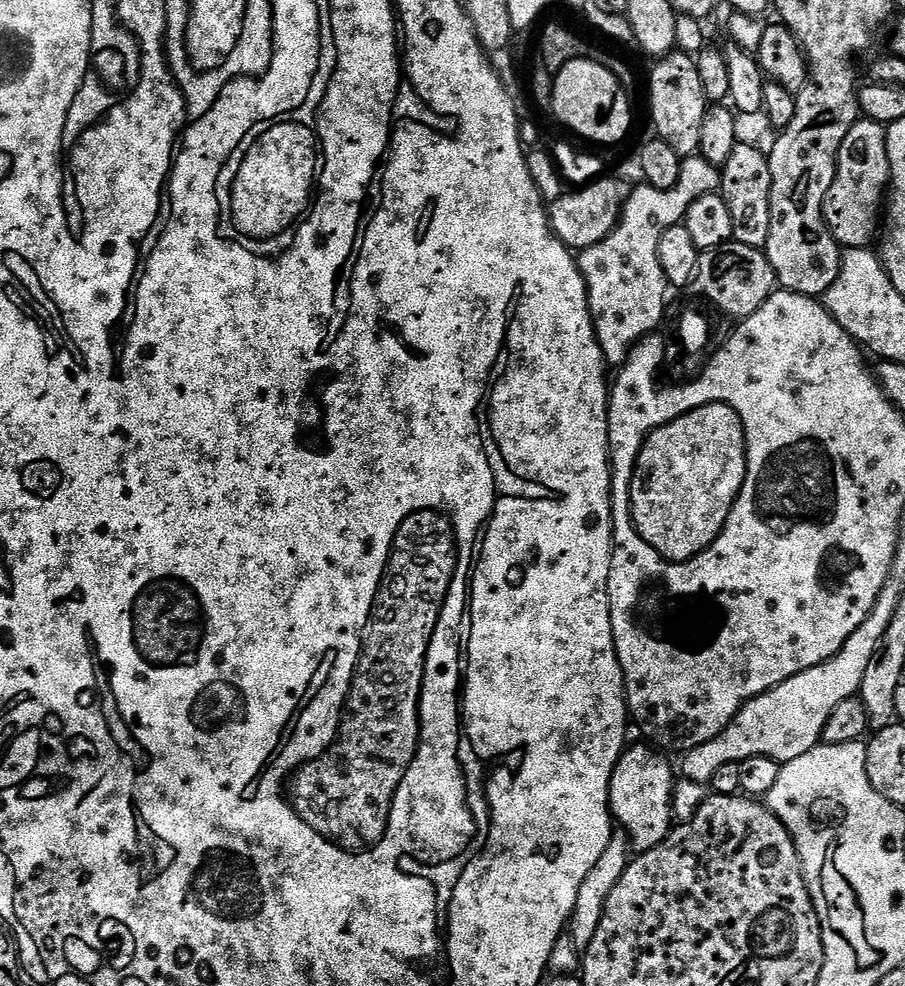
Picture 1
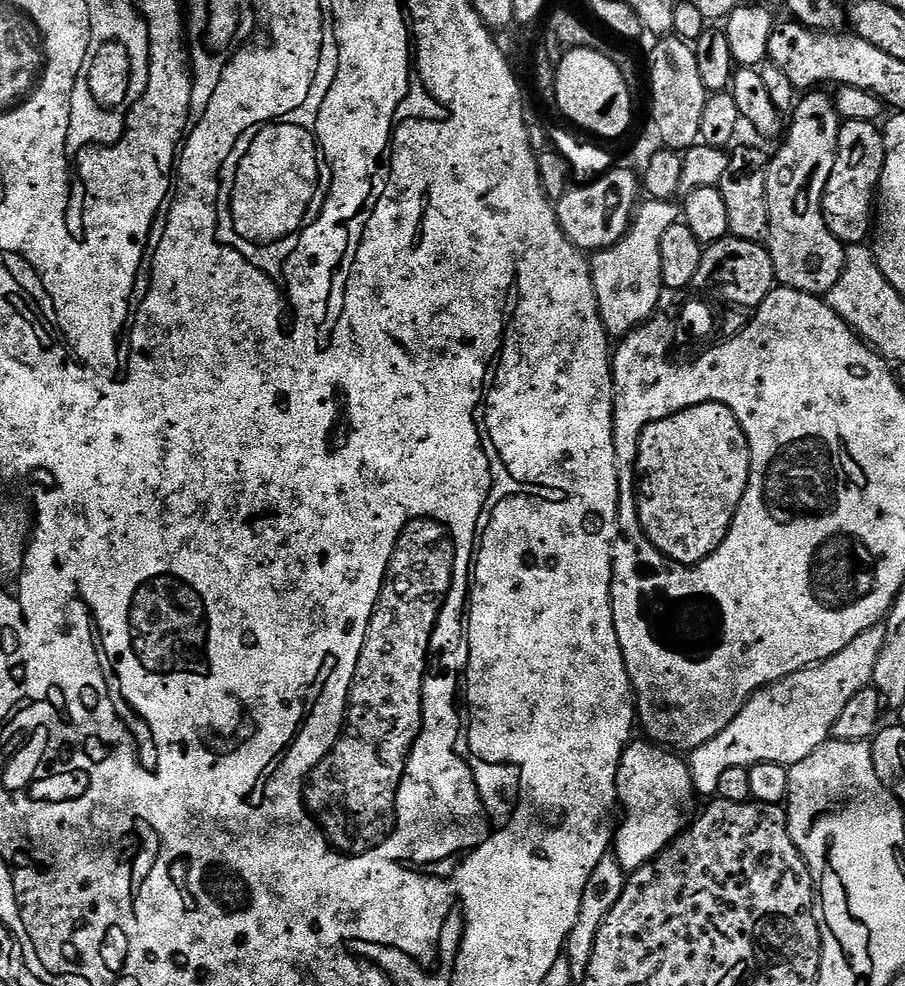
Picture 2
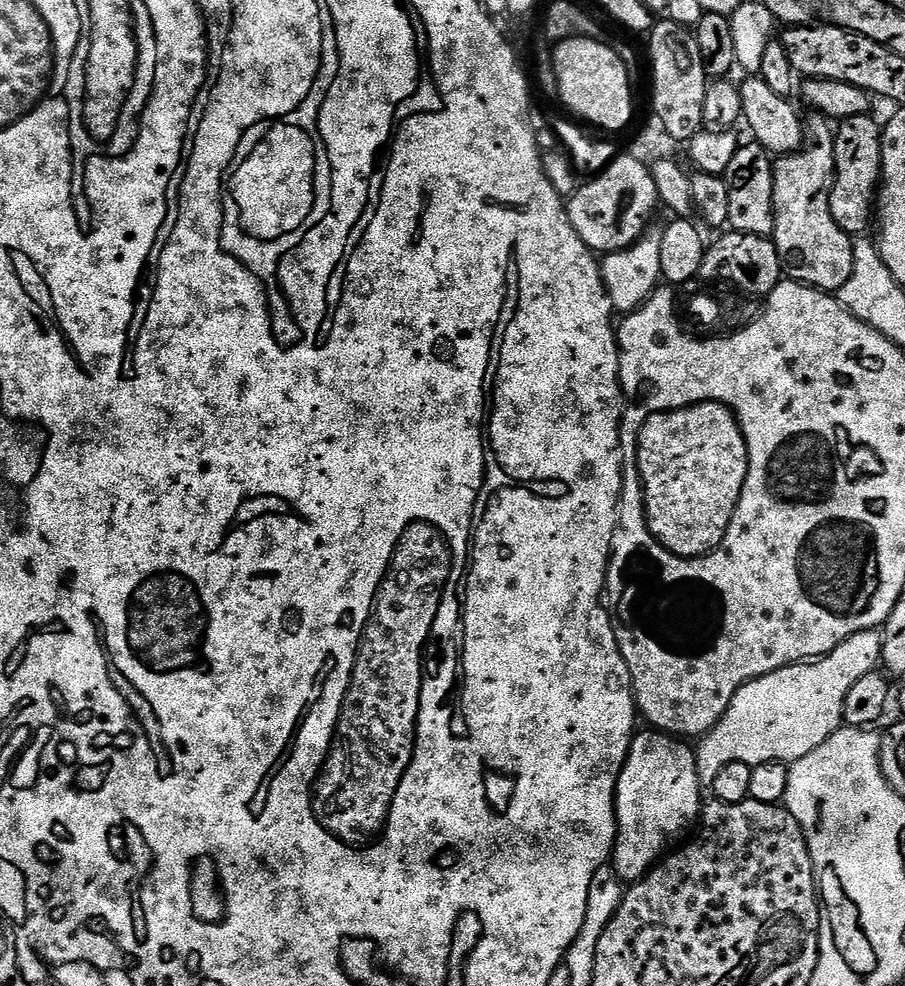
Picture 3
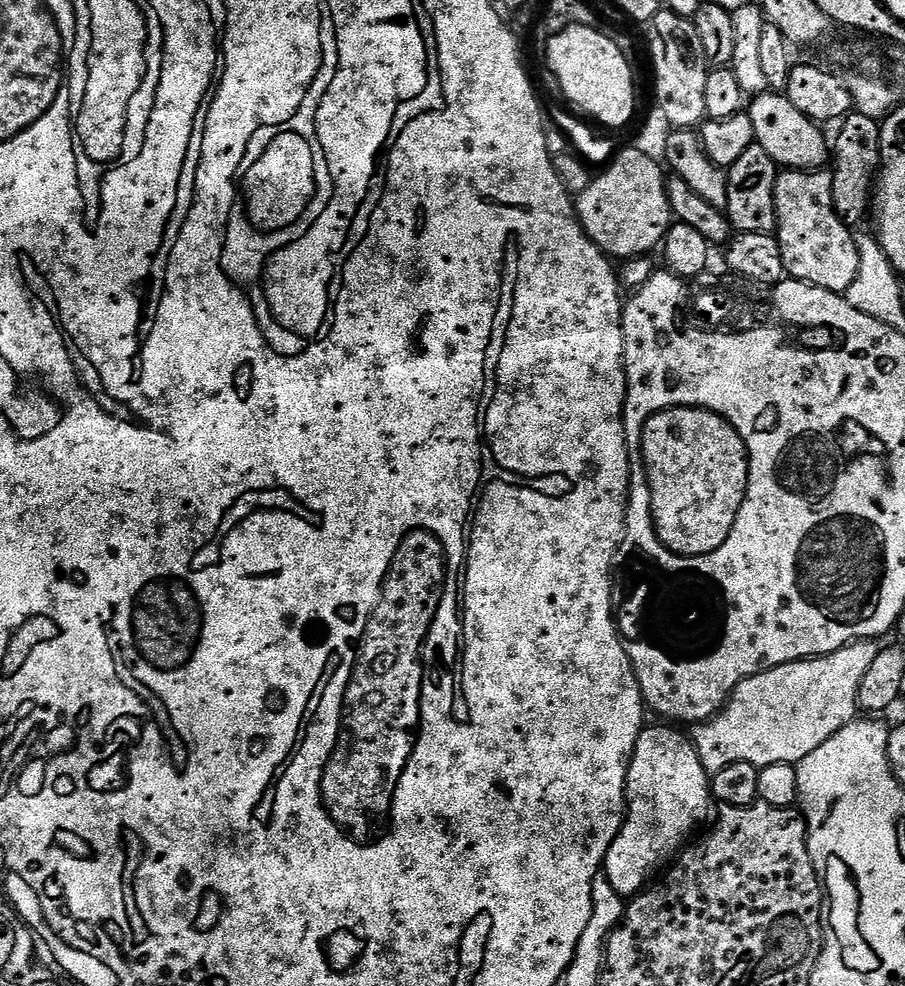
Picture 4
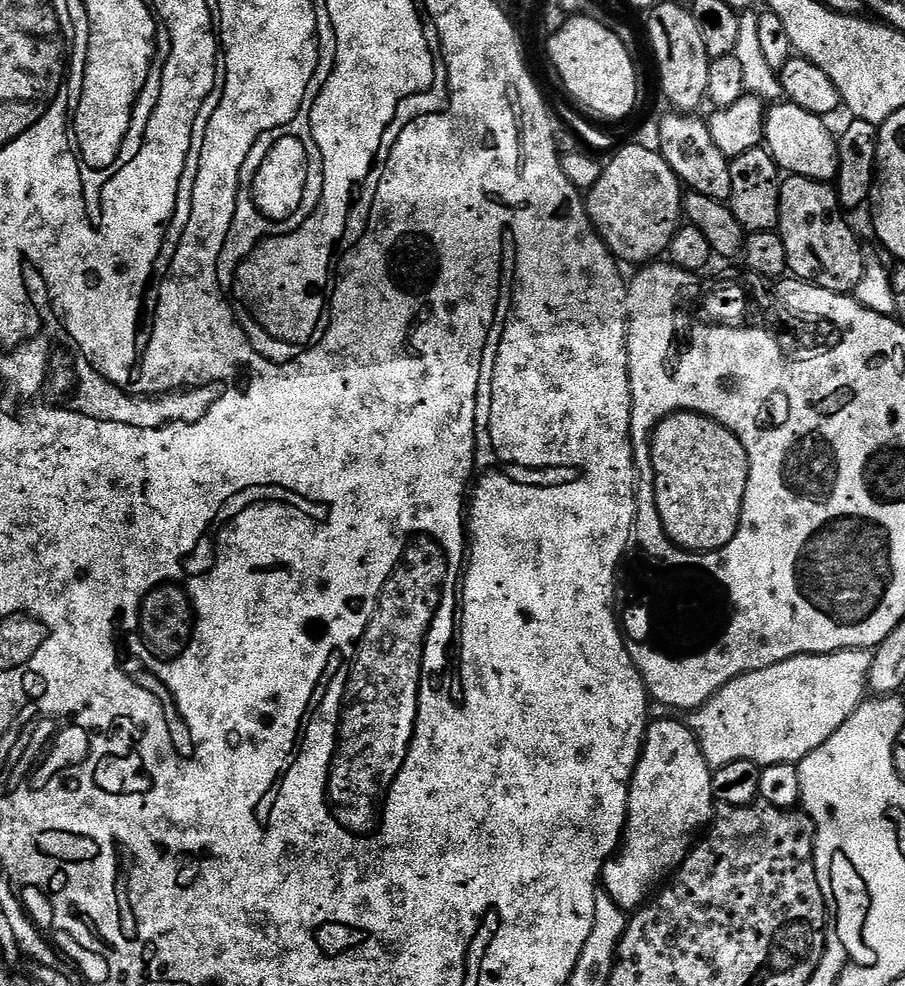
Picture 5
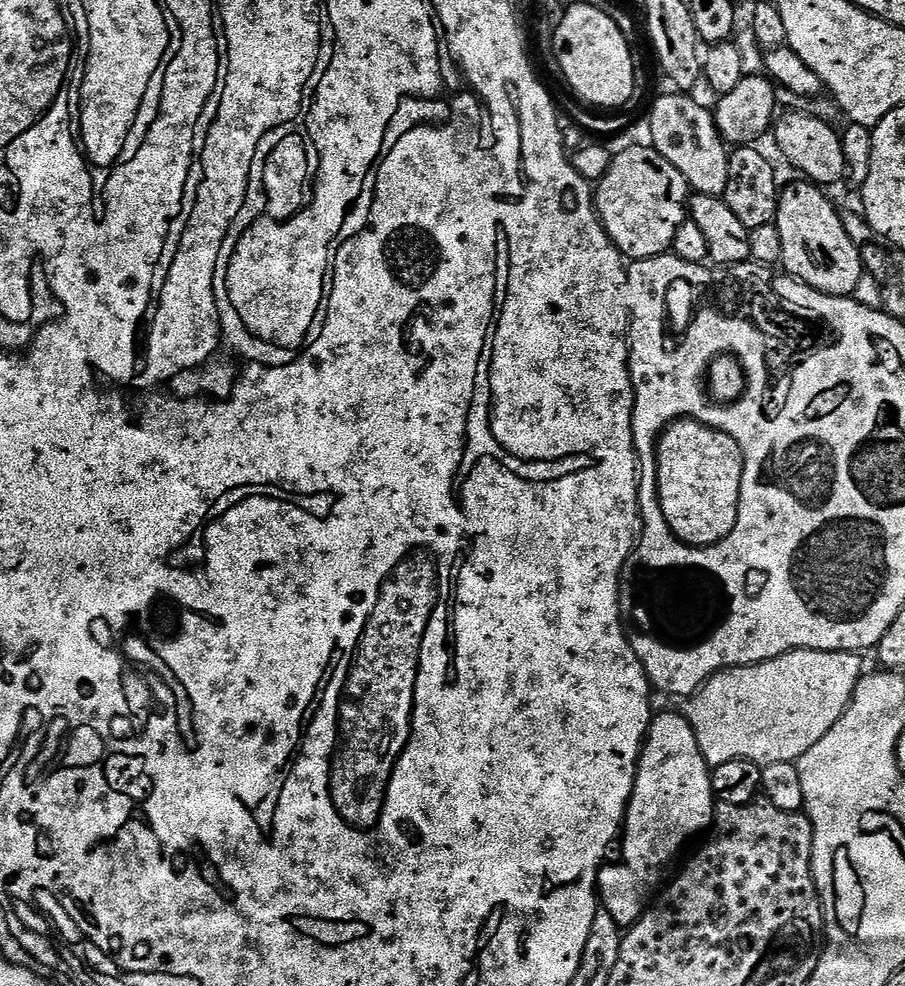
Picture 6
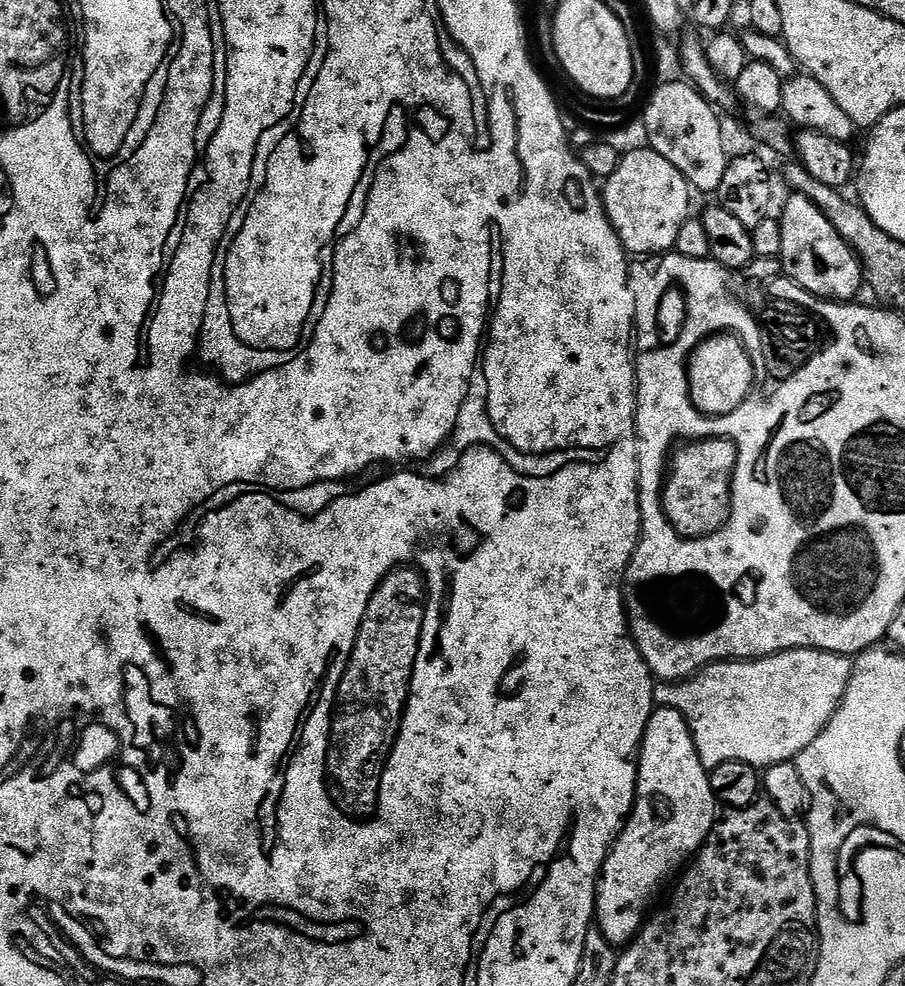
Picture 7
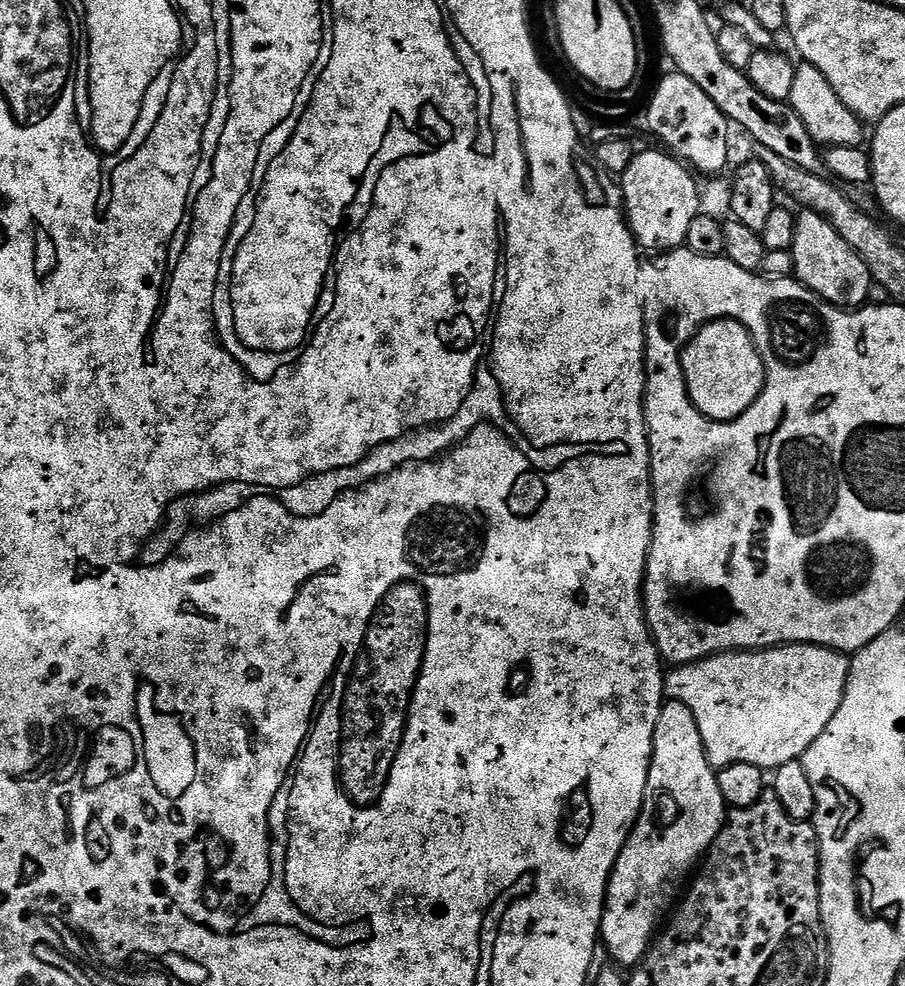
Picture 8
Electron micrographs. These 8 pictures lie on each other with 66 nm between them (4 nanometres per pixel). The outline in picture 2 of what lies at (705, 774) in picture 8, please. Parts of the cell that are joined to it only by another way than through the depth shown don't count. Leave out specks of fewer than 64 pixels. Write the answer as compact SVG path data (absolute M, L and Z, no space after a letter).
M633 739L628 749L622 754L618 774L616 775L616 799L619 811L624 811L624 817L619 817L618 827L614 832L614 855L624 868L625 873L637 872L646 866L660 852L665 852L672 845L673 840L685 831L684 815L688 812L688 799L693 799L694 789L692 775L688 769L689 761L683 755L669 750L647 739Z

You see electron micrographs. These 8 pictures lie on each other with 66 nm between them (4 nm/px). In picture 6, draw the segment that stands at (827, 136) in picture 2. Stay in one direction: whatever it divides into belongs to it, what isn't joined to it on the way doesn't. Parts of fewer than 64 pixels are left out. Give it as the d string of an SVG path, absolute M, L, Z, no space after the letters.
M803 178L797 179L797 181L797 184L790 185L785 192L783 189L779 193L780 205L774 221L778 234L782 234L783 271L819 292L825 292L831 296L851 297L856 291L858 282L866 275L859 247L850 238L850 234L846 234L841 209L838 210L832 205L831 198L824 193L827 191L821 185L813 184Z

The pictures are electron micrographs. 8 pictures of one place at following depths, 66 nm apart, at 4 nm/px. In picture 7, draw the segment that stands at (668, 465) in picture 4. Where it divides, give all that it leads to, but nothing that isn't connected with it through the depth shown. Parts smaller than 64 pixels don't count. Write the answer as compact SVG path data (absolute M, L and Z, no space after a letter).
M713 437L694 440L673 453L662 488L662 503L668 523L684 539L696 539L717 532L729 518L733 472L737 448L732 440Z

